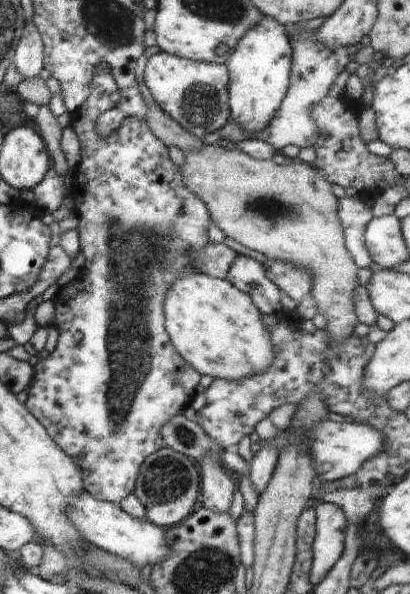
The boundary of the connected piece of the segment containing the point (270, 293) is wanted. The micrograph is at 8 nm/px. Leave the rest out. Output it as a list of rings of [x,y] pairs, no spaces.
[[[239,254],[225,279],[240,292],[251,296],[252,302],[256,304],[262,315],[281,313],[284,311],[280,304],[282,292],[266,278],[262,266],[260,257]]]

